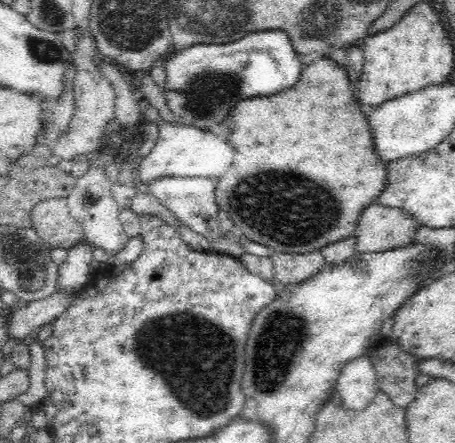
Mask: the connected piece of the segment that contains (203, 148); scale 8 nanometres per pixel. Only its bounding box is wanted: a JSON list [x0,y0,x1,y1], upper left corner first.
[136,123,233,186]

